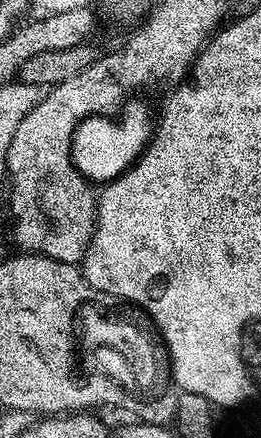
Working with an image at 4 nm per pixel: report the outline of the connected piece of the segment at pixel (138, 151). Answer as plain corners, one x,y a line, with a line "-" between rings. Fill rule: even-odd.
133,97
122,104
118,121
108,116
85,118
76,127
72,135
72,163
89,182
103,185
118,176
140,158
146,149
155,129
155,121
151,119
148,105
-
97,182
97,183
96,183

